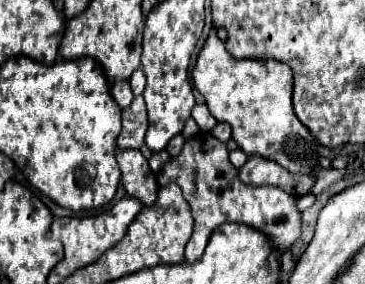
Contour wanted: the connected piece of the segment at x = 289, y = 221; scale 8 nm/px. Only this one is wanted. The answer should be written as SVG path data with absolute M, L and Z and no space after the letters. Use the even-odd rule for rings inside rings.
M197 134L195 138L187 140L181 154L171 158L159 170L157 180L161 186L171 182L179 184L191 206L195 228L191 240L185 246L187 262L197 262L203 256L211 232L225 222L239 222L265 232L279 250L287 250L301 236L301 216L295 206L295 198L281 188L259 188L243 184L237 176L237 168L229 162L227 146L211 134Z

